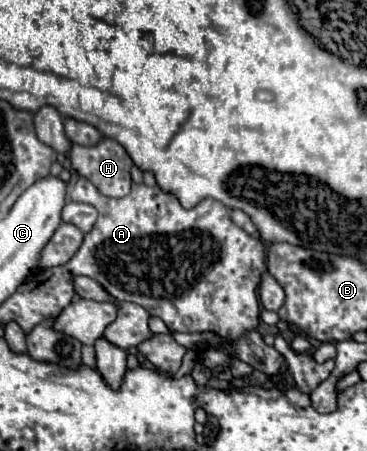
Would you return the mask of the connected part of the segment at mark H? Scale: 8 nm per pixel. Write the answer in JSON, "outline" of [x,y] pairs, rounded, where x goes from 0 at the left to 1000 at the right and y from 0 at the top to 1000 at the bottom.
{"outline":[[[281,308],[259,326],[199,322],[193,370],[237,392],[281,432],[341,437],[357,419],[357,370],[362,357],[346,335],[308,308]]]}

